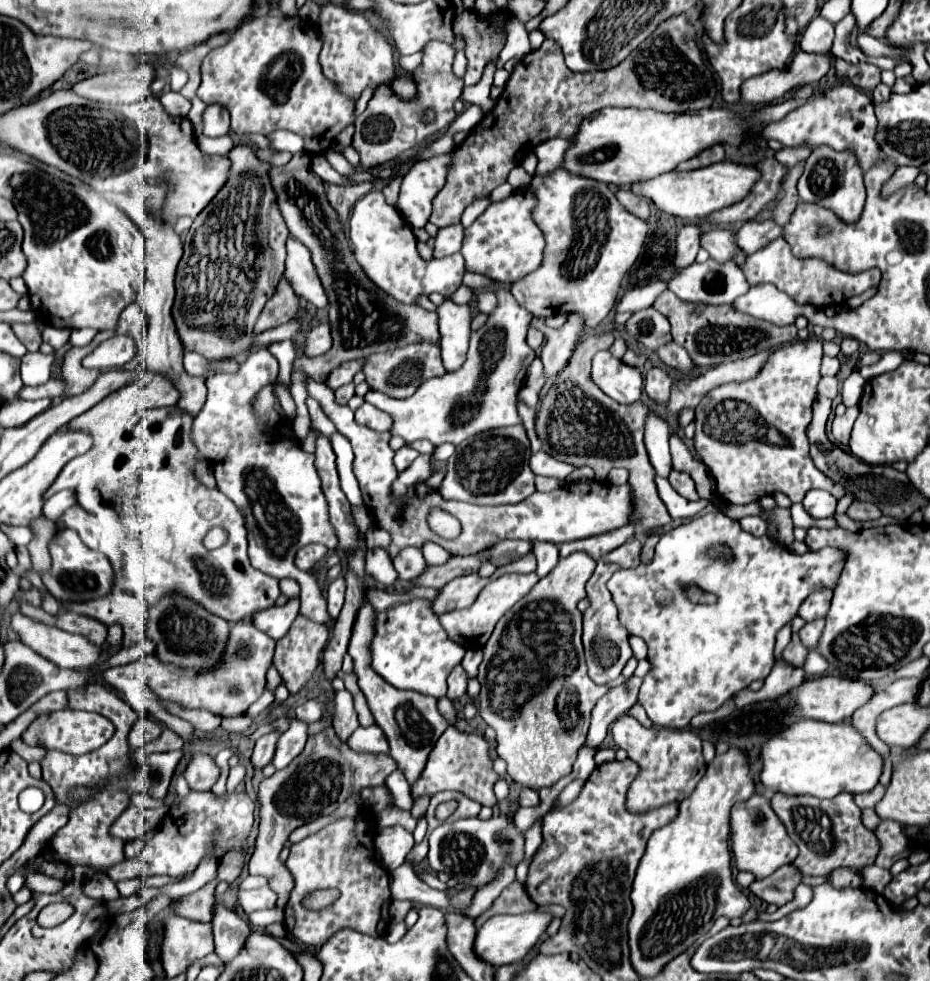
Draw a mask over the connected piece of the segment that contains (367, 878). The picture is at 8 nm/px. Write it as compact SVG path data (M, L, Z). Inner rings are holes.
M361 809L359 815L335 819L321 831L305 837L301 843L291 845L291 853L285 865L295 879L295 887L285 907L285 927L287 933L299 943L321 947L341 929L353 929L371 937L383 937L387 933L387 925L391 921L389 873L379 863L375 865L375 849L367 845L373 843L375 829L375 815L369 809ZM327 887L341 891L341 897L335 901L335 905L319 911L309 911L301 905L301 899L309 891Z

